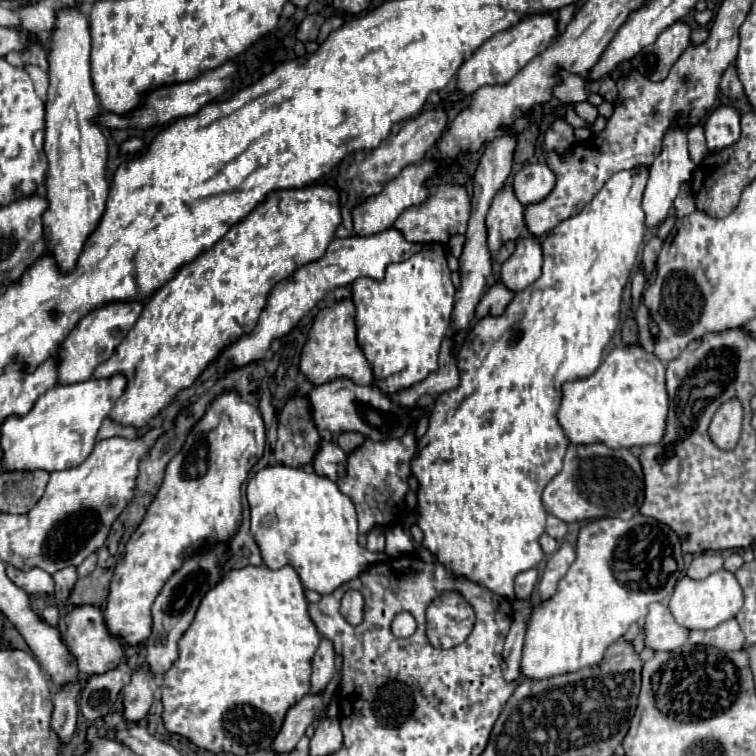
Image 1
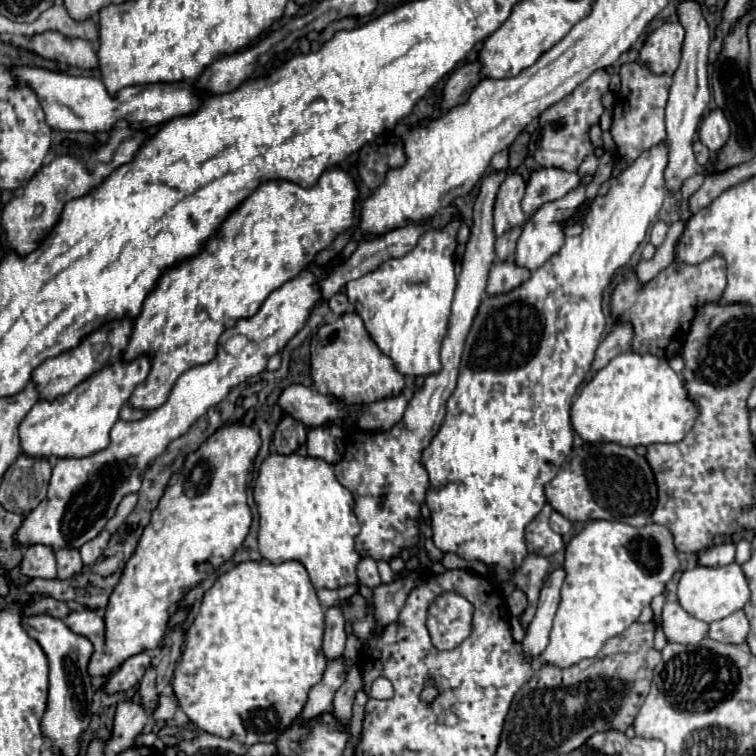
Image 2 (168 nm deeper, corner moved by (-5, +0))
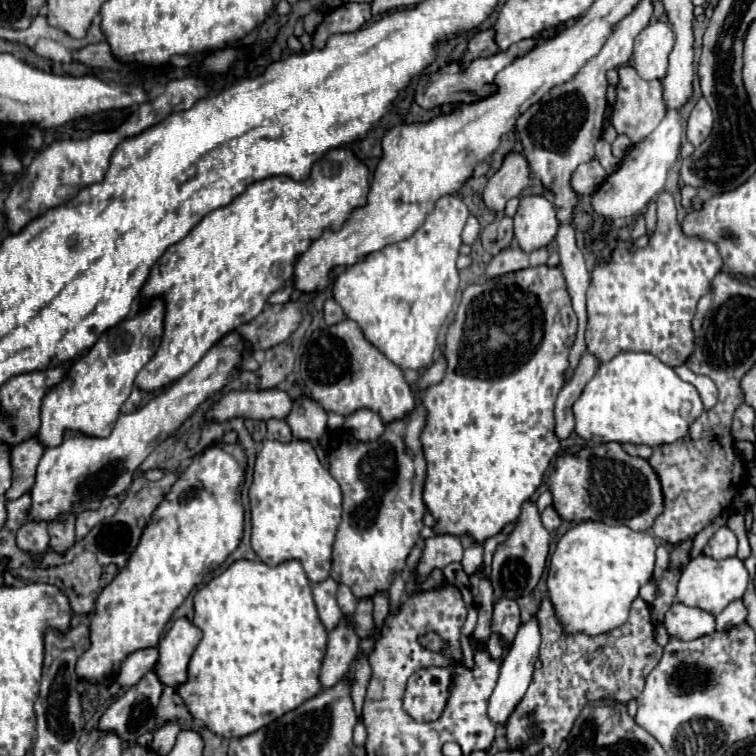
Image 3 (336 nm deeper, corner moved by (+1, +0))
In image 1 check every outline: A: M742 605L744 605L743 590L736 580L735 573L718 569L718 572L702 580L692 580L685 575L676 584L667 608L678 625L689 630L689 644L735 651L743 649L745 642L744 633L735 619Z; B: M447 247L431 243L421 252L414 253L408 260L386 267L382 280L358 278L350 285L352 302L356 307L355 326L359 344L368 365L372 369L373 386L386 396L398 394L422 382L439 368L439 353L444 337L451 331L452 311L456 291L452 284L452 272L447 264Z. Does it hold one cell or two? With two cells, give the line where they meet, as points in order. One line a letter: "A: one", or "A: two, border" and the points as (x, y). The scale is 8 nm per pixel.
A: two, border (734, 618), (726, 619), (713, 628), (691, 629), (689, 631)
B: one

